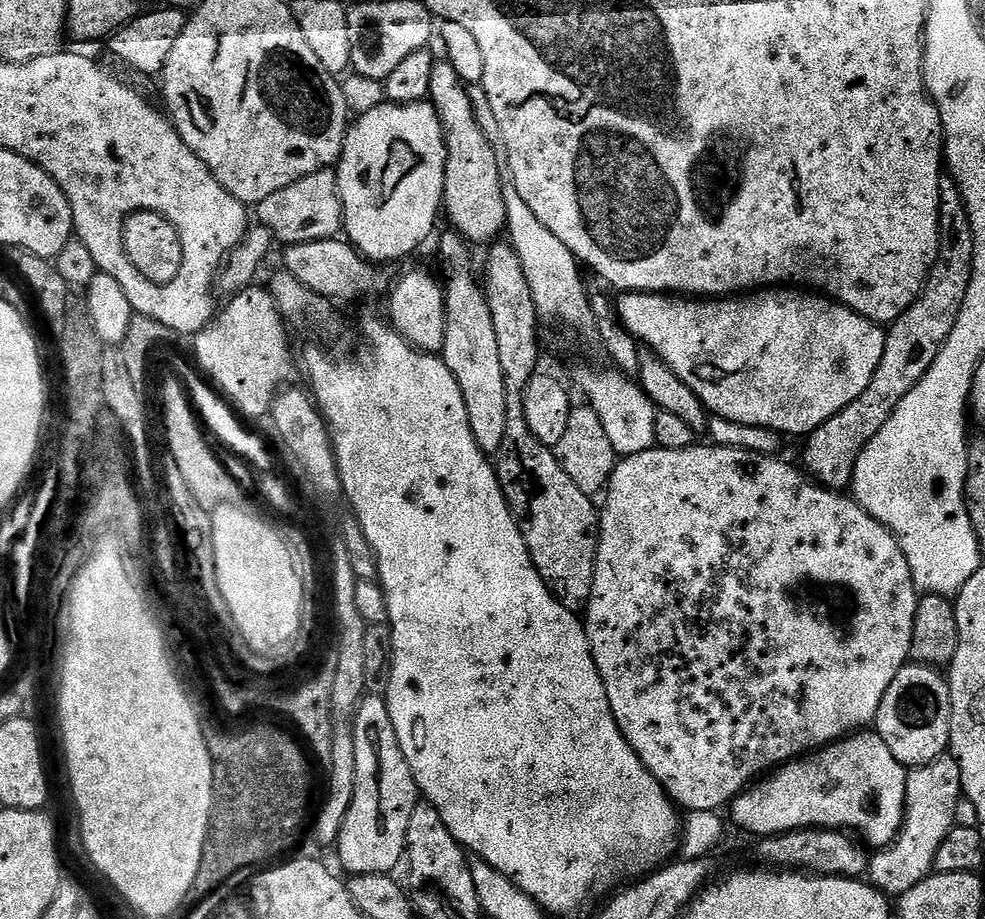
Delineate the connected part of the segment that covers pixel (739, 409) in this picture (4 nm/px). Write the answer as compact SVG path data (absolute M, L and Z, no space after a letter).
M756 290L751 293L750 298L681 298L676 294L626 292L619 298L621 300L615 301L616 315L626 331L651 355L666 362L666 366L670 366L670 370L674 370L674 374L678 374L678 378L682 378L682 382L686 382L686 386L690 386L690 390L698 394L698 398L712 416L720 416L723 420L746 426L769 428L785 437L807 437L818 426L822 426L822 422L834 418L834 414L850 406L850 402L854 402L854 398L858 398L858 394L862 394L862 390L870 386L870 378L874 378L874 370L878 370L878 362L882 362L886 332L881 325L859 316L854 310L845 308L823 295L809 294L804 290Z

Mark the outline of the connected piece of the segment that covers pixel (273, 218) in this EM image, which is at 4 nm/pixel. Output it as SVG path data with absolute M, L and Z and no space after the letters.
M323 168L321 172L315 172L286 186L286 190L278 194L270 194L270 198L255 205L254 216L284 246L333 239L344 223L344 207L340 205L340 187L335 171Z

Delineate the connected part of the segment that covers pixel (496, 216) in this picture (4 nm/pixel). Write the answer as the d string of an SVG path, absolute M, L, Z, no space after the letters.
M446 58L437 59L434 74L430 74L430 90L428 91L430 103L436 109L440 125L444 131L444 144L448 148L446 170L444 171L444 203L443 215L448 215L451 227L469 245L484 244L488 246L497 239L496 236L505 231L508 219L506 218L505 202L502 198L502 160L494 147L493 141L484 133L480 119L474 114L474 106L468 97L468 88L463 80L458 78L458 70L450 66Z

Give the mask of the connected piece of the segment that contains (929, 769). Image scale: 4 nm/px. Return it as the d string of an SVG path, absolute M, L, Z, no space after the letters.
M951 754L939 756L937 760L921 768L911 769L907 773L904 785L906 786L904 824L895 840L888 847L879 849L869 859L866 873L867 883L889 898L898 898L902 894L906 894L906 890L914 890L914 886L918 886L918 882L922 882L927 876L933 875L938 846L942 846L942 842L950 834L950 830L957 827L955 810L958 809L958 804L962 799L959 766Z

